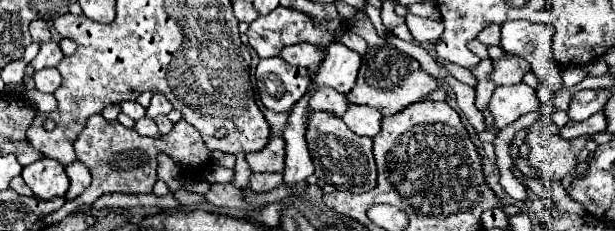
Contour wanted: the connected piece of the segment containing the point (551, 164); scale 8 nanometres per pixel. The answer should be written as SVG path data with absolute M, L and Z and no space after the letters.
M534 123L526 135L530 147L530 167L542 171L542 179L564 179L576 167L576 157L584 149L588 137L566 141L552 133L544 123Z

